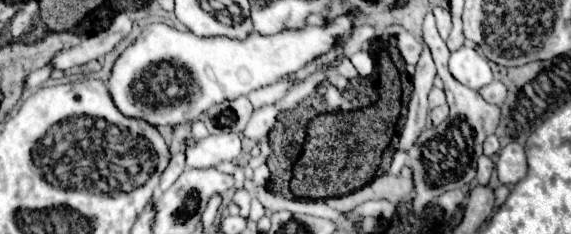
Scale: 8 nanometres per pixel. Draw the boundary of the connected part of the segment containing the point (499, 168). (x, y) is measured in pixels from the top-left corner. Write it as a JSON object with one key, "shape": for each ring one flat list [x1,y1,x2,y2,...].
{"shape":[[516,142,504,146,496,160,496,172,500,182,506,186,514,186,518,180,522,180,526,176,524,148]]}

